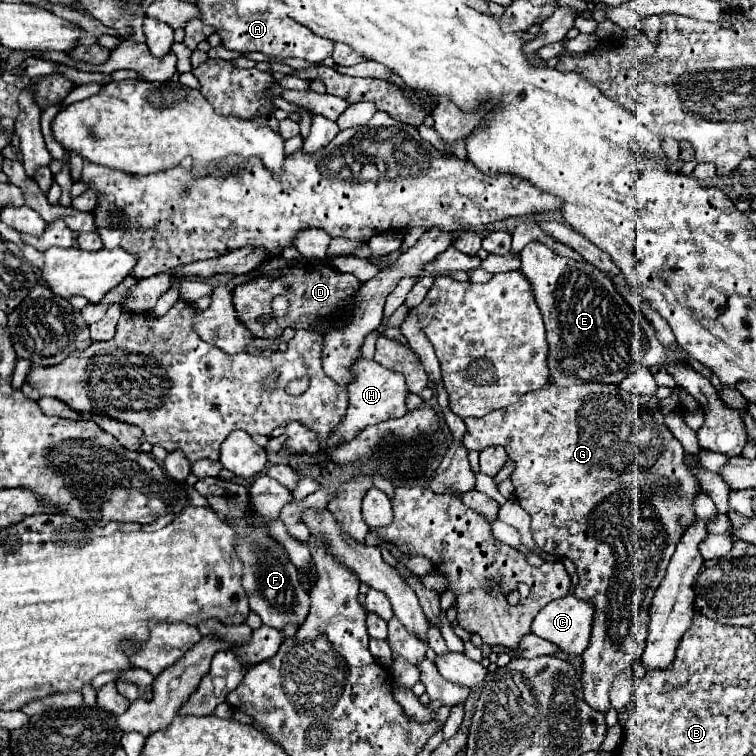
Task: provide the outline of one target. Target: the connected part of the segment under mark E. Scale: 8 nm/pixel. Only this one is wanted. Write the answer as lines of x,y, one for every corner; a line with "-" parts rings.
542,243
526,245
520,257
520,269
530,281
546,325
550,385
570,387
590,381
618,385
638,367
664,365
662,343
658,343
654,327
626,303
600,269
590,263
564,259

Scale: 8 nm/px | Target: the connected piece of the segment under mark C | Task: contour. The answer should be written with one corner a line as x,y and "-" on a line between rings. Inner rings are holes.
566,595
542,607
532,621
532,633
554,643
560,651
578,657
590,643
592,603

